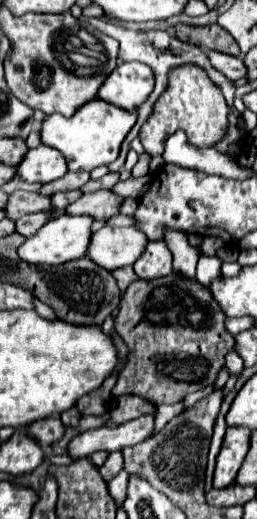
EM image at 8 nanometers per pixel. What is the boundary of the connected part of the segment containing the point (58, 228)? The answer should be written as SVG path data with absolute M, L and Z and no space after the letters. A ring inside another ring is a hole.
M63 214L55 220L49 220L49 224L43 224L31 238L27 238L17 254L23 262L27 264L51 264L51 266L57 266L57 264L65 264L69 260L77 260L81 256L87 254L87 246L89 246L89 238L91 238L91 228L93 220L89 220L89 216L69 216L69 214Z

